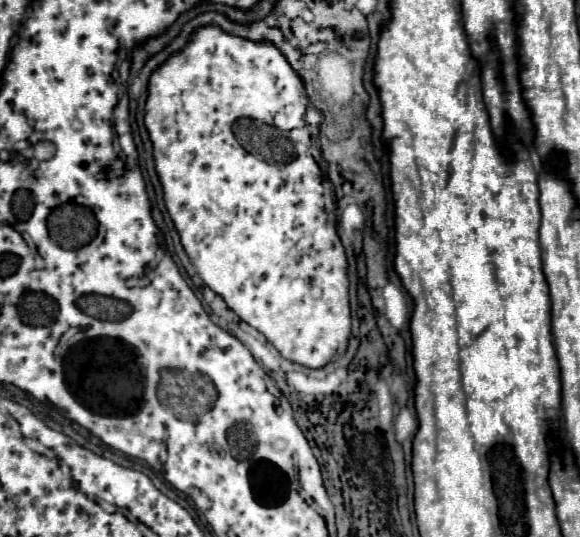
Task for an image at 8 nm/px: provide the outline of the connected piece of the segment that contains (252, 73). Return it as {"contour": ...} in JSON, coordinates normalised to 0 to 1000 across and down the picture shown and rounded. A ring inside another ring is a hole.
{"contour":[[[353,45],[353,48],[343,48],[329,67],[326,67],[326,78],[319,89],[312,89],[309,97],[295,101],[284,115],[278,115],[260,145],[257,145],[257,160],[253,160],[253,190],[250,190],[250,235],[257,242],[257,257],[260,257],[260,268],[264,268],[264,294],[267,294],[267,320],[274,328],[274,339],[281,346],[281,372],[288,376],[288,395],[309,432],[309,443],[312,443],[312,454],[329,484],[329,492],[340,499],[340,510],[350,518],[350,525],[371,544],[378,547],[388,566],[419,596],[426,600],[429,607],[436,607],[440,615],[447,615],[478,652],[488,667],[502,670],[502,674],[512,674],[519,682],[529,682],[529,685],[557,685],[571,667],[578,667],[581,655],[595,655],[598,652],[598,641],[602,641],[602,626],[605,626],[605,574],[602,574],[602,529],[598,529],[598,477],[595,477],[595,462],[588,454],[588,443],[581,436],[581,372],[578,372],[578,358],[574,346],[571,346],[569,335],[564,335],[557,328],[557,317],[550,313],[550,305],[543,302],[550,287],[550,227],[533,227],[529,223],[529,175],[526,175],[526,160],[522,160],[522,149],[519,142],[502,127],[502,119],[495,115],[491,101],[464,74],[450,74],[450,78],[436,78],[436,74],[426,74],[426,71],[416,71],[416,67],[402,67],[402,63],[391,63],[384,60],[381,52],[374,52],[371,45]]]}

